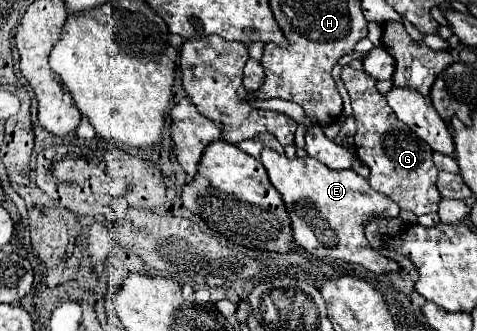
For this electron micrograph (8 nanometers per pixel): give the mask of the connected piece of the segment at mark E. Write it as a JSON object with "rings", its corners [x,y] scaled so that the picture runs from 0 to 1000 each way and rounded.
{"rings":[[[551,447],[543,483],[551,489],[572,568],[597,610],[610,659],[614,731],[631,755],[644,755],[656,773],[698,779],[698,792],[719,785],[727,798],[753,804],[761,804],[765,792],[795,792],[795,816],[771,816],[786,828],[839,816],[832,792],[786,761],[761,707],[761,683],[774,665],[799,653],[811,628],[816,653],[836,653],[836,622],[824,616],[824,604],[816,604],[811,592],[782,580],[765,538],[748,532],[740,514],[694,514],[652,471],[606,483],[602,471],[581,465],[568,447]]]}

